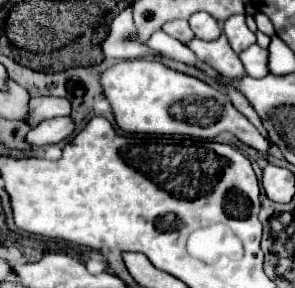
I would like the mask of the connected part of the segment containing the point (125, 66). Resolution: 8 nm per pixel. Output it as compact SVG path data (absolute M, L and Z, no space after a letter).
M155 59L119 61L101 75L105 97L109 99L115 121L125 133L159 133L159 135L191 135L197 139L213 139L223 131L233 133L245 145L267 153L269 145L251 121L241 115L227 95L181 71L175 71Z

